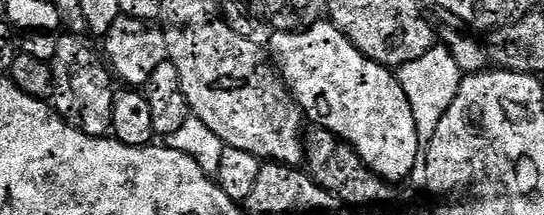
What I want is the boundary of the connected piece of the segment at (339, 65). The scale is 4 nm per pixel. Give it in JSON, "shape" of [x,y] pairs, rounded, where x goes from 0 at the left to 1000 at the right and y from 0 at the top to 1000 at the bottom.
{"shape":[[[594,112],[572,140],[555,130],[537,158],[504,149],[494,167],[494,265],[526,386],[526,414],[575,581],[596,591],[640,665],[682,809],[697,809],[713,851],[733,856],[763,805],[761,767],[772,753],[765,540],[757,540],[757,484],[750,484],[750,447],[743,447],[743,409],[735,409],[730,340],[719,312],[669,265],[616,121]]]}

